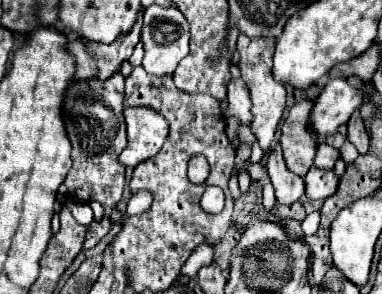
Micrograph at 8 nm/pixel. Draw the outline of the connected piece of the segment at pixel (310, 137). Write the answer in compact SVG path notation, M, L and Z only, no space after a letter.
M311 101L295 103L281 129L281 147L285 163L299 177L305 177L307 171L311 169L319 145L319 137L311 131L309 125L311 107L313 107Z

